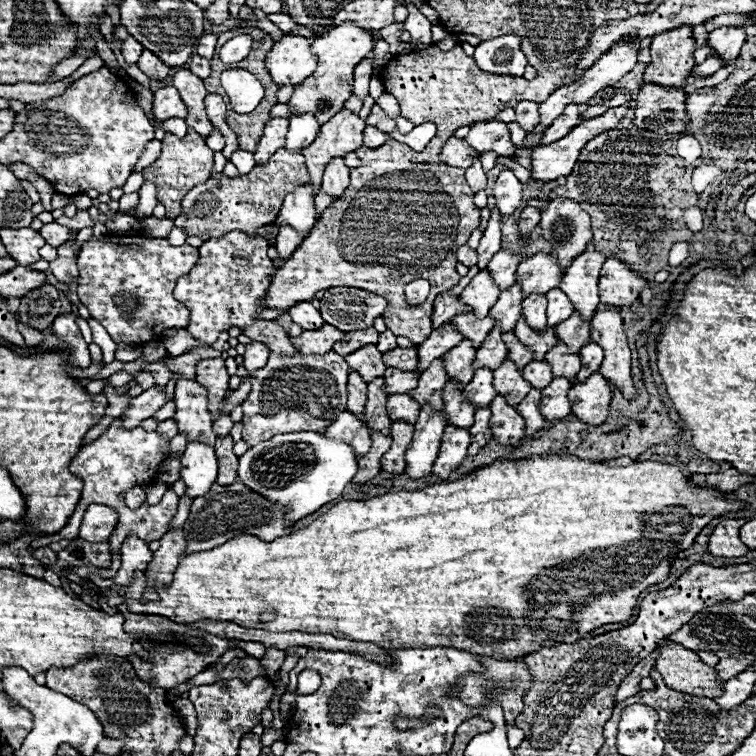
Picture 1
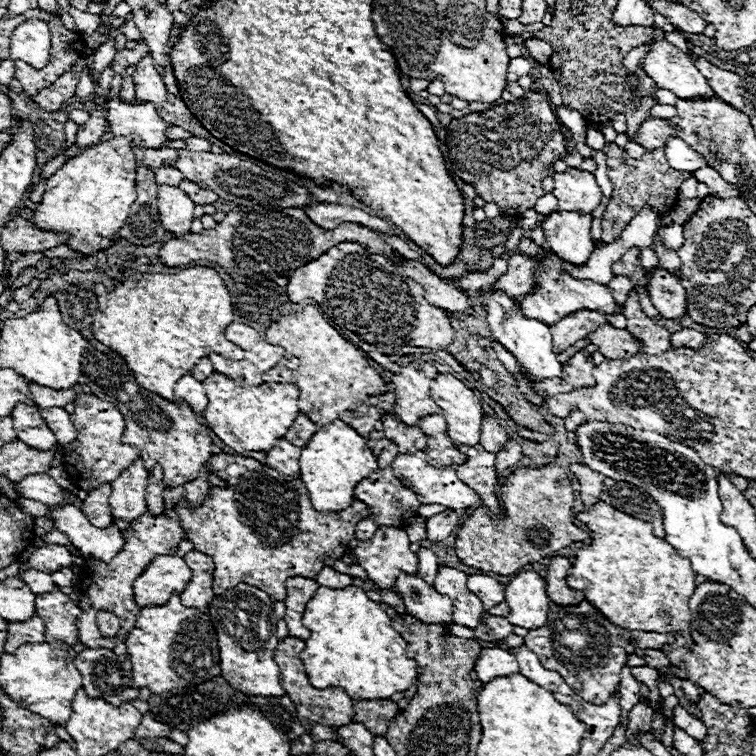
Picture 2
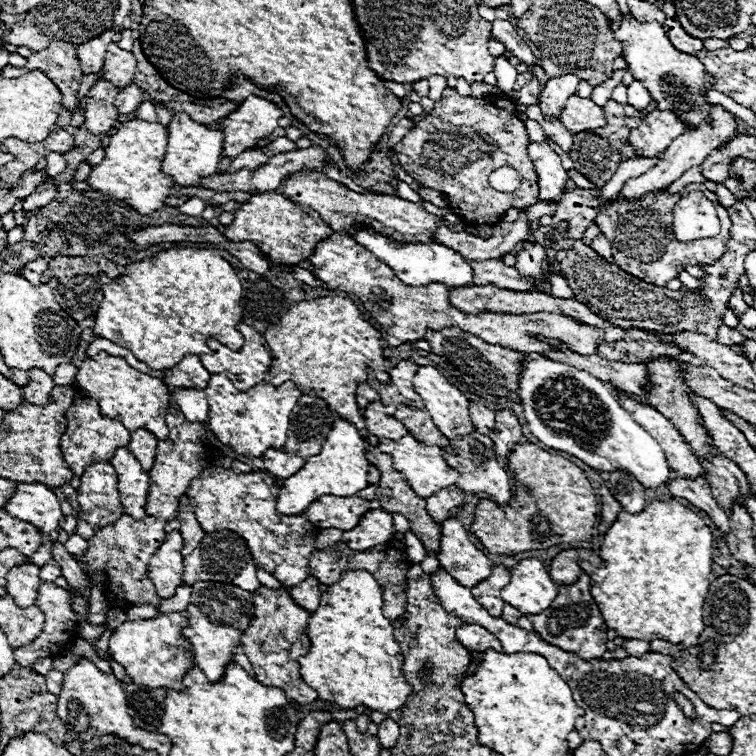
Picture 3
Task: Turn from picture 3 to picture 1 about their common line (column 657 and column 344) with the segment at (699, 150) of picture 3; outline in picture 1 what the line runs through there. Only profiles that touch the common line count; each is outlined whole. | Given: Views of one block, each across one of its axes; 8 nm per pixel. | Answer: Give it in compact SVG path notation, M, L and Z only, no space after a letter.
M342 158L332 160L322 176L322 192L340 198L342 192L348 188L348 184L350 184L350 170L344 166L344 160Z

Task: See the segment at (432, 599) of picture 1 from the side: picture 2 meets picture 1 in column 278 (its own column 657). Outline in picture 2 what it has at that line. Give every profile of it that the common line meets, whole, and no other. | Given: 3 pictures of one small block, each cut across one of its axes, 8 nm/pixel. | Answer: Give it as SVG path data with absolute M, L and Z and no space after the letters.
M602 500L596 502L590 510L576 514L580 522L584 522L592 530L592 544L578 550L574 556L572 568L568 572L568 584L572 588L580 588L586 594L590 604L596 604L612 624L628 630L644 630L644 632L684 632L690 626L692 612L688 608L688 600L696 590L694 578L696 572L688 558L676 554L676 550L662 538L656 538L652 532L652 524L640 518L628 516Z

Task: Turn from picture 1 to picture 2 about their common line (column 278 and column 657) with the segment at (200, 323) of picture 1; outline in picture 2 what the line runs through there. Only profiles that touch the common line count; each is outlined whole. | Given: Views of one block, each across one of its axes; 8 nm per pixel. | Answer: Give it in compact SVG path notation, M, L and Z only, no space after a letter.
M632 290L628 294L626 300L626 308L624 308L624 316L628 318L628 326L626 330L642 342L642 352L644 354L656 354L656 352L664 352L670 348L670 332L664 330L662 326L656 326L652 322L652 318L648 318L640 304L638 304L638 296Z

